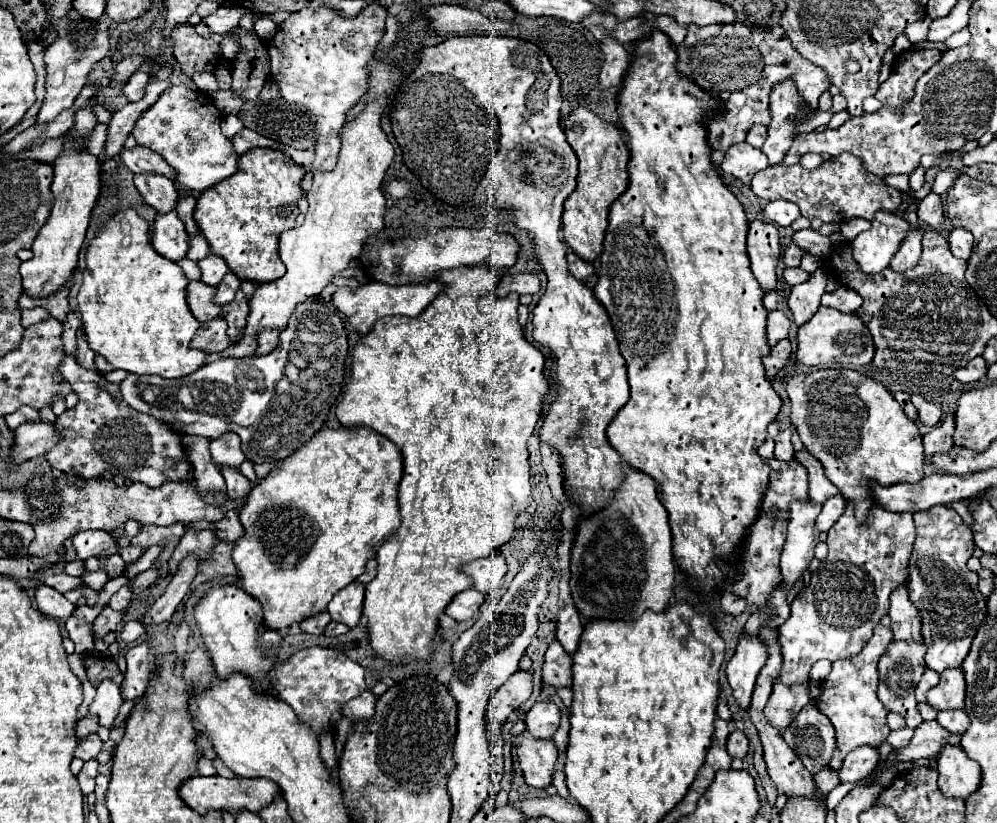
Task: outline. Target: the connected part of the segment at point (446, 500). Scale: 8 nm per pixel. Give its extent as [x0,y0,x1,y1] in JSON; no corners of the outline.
[335,268,547,664]

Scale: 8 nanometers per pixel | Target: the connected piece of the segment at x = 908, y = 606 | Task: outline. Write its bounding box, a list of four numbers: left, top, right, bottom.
[891,586,921,642]

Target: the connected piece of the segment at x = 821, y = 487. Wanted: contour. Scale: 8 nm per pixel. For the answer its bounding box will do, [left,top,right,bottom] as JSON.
[795,450,841,504]

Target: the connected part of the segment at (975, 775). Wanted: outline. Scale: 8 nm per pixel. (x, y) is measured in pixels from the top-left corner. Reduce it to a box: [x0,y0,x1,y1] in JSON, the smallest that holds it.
[937,746,981,798]

